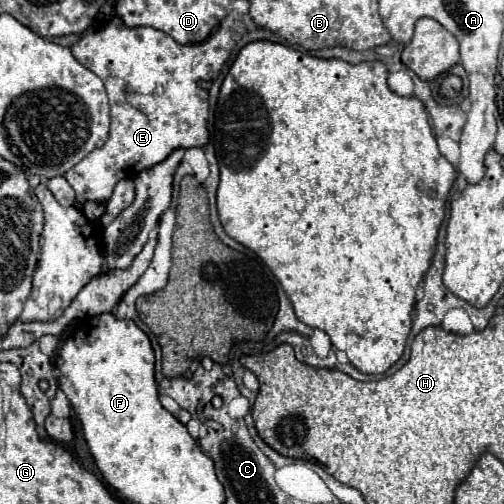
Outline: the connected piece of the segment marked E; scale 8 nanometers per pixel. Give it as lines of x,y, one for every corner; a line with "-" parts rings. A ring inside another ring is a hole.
116,15
104,29
84,33
78,43
70,47
74,59
104,81
108,105
112,107
108,141
64,175
76,191
80,205
86,201
106,203
122,177
136,177
142,169
164,161
170,151
178,147
204,147
208,143
209,95
199,83
220,75
236,45
232,35
244,33
246,25
228,15
208,41
180,45
154,27
130,29
-
138,103
144,107
144,113
134,107

